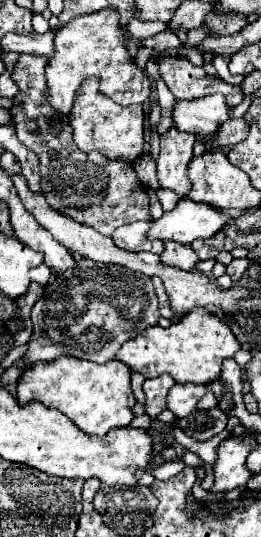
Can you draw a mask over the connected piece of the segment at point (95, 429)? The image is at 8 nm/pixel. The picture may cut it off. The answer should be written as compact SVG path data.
M58 357L48 363L36 363L18 379L16 399L20 405L40 401L46 407L62 411L74 425L88 435L104 437L110 429L126 427L132 421L132 407L136 403L130 387L130 367L122 361L108 361L104 365L76 357Z

